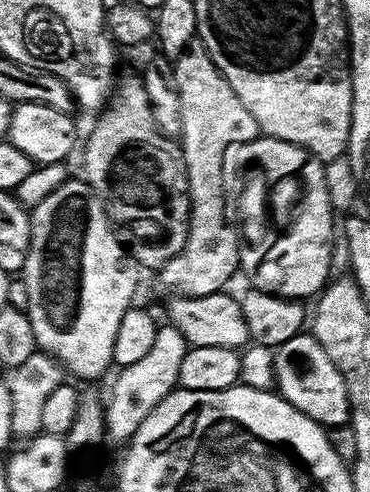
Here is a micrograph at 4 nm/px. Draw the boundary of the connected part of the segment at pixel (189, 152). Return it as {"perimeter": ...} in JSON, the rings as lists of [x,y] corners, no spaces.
{"perimeter":[[[201,41],[191,42],[173,60],[172,82],[180,97],[180,125],[182,133],[180,146],[186,162],[186,176],[190,186],[190,228],[184,241],[184,249],[176,253],[163,267],[157,268],[158,283],[171,296],[187,295],[188,297],[204,297],[225,288],[225,283],[240,271],[238,262],[238,244],[240,227],[234,224],[234,186],[238,183],[238,167],[240,160],[236,157],[236,149],[240,145],[250,143],[259,138],[260,132],[256,125],[256,117],[240,105],[240,97],[232,90],[232,85],[216,69],[212,57],[204,49]]]}

